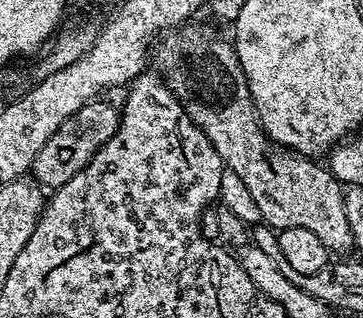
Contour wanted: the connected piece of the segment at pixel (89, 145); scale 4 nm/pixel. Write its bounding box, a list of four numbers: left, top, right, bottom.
[32,98,120,190]

